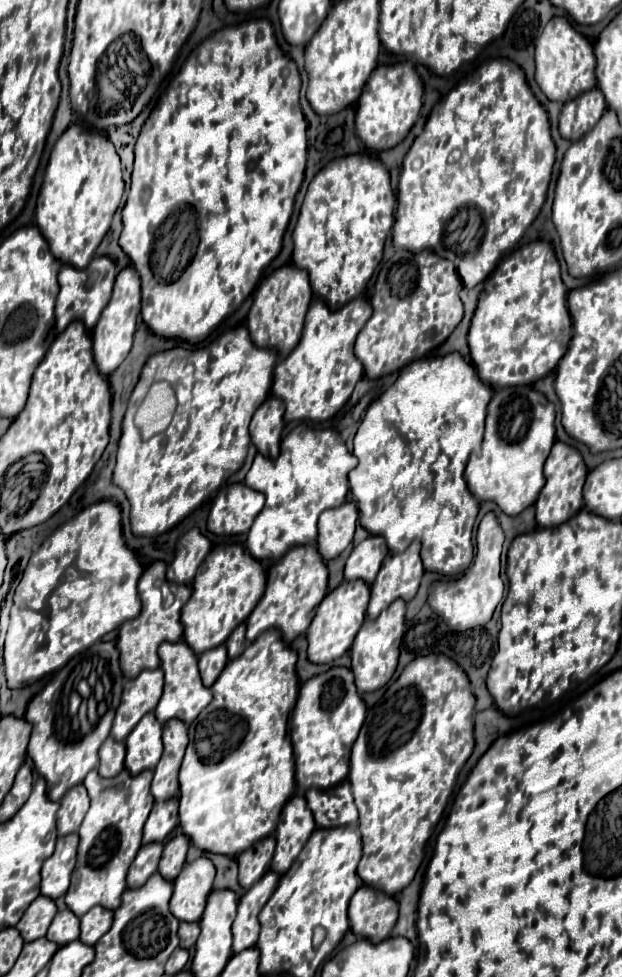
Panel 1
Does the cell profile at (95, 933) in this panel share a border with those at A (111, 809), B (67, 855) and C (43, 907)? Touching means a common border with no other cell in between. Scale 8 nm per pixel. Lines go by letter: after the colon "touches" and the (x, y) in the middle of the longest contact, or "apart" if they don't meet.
A: touches (97, 905)
B: apart
C: apart

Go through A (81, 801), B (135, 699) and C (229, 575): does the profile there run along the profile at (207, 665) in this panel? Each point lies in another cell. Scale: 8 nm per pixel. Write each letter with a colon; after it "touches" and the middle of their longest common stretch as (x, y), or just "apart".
A: apart
B: apart
C: touches (210, 648)

